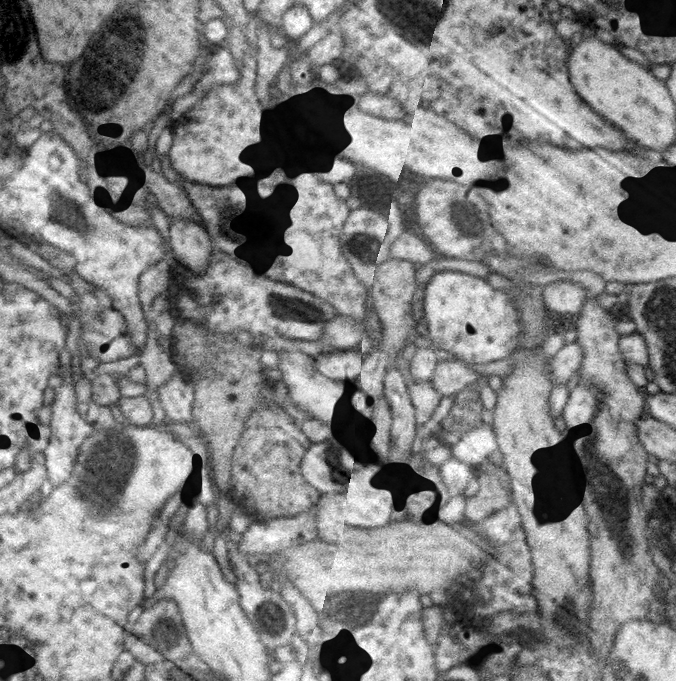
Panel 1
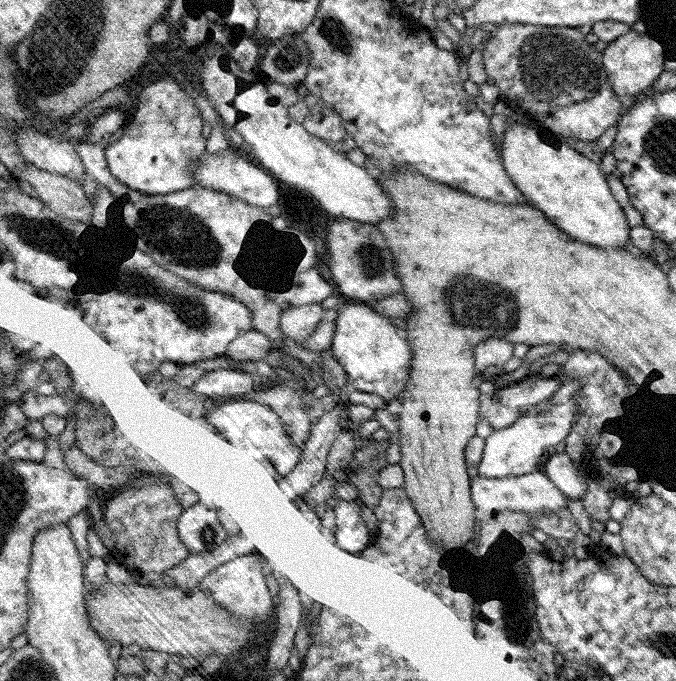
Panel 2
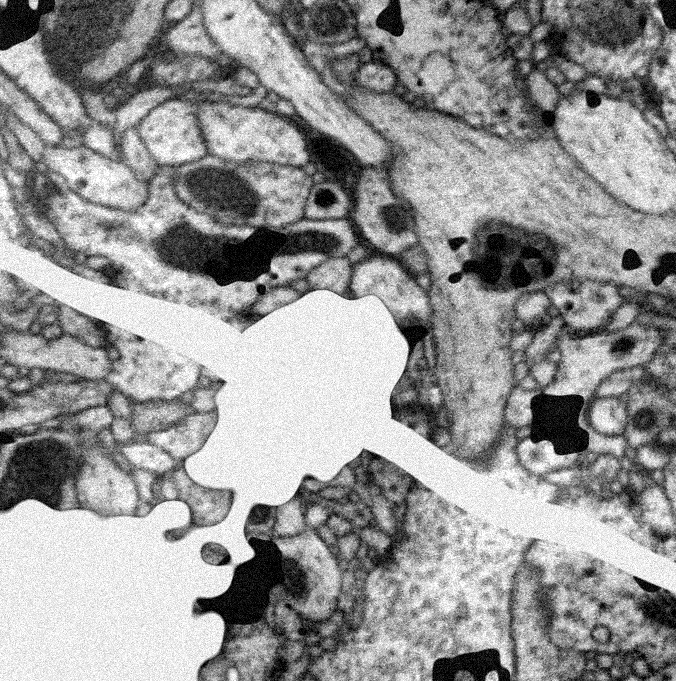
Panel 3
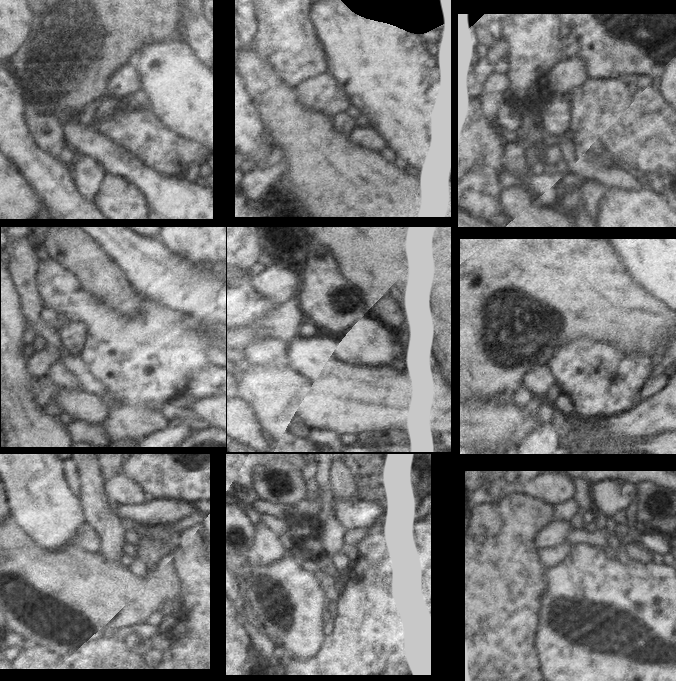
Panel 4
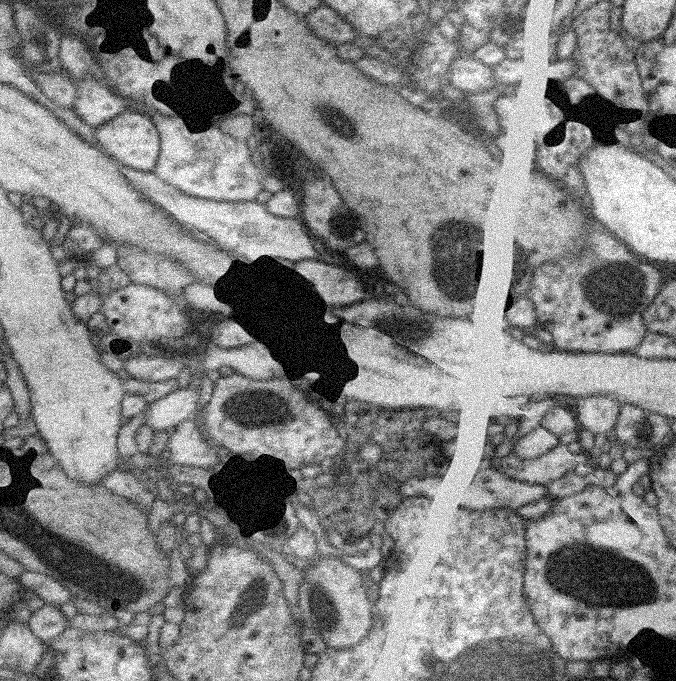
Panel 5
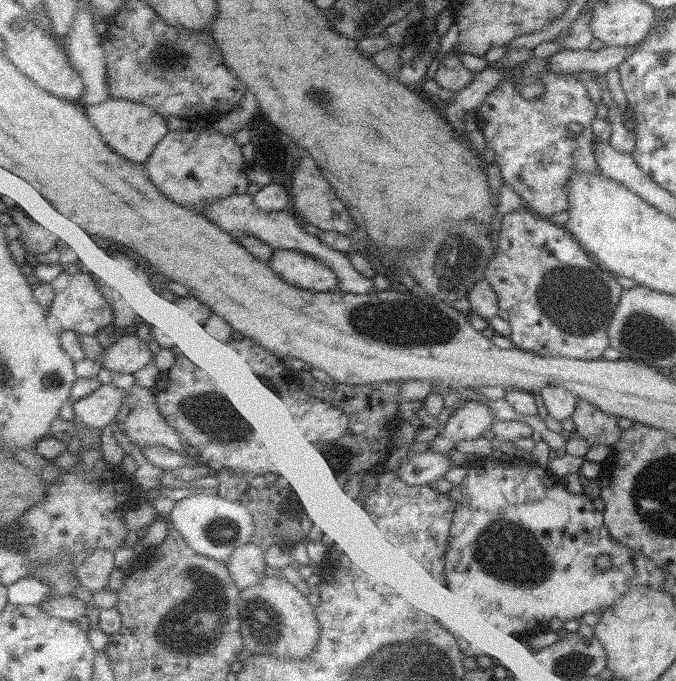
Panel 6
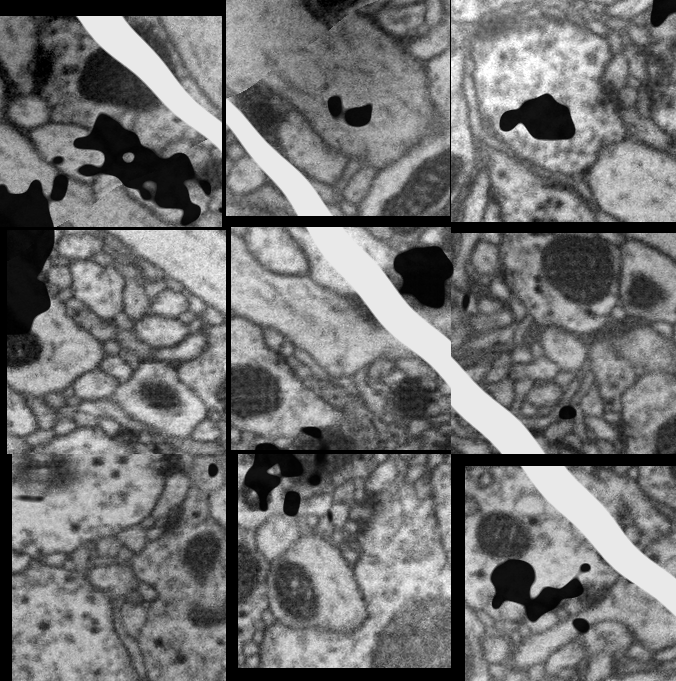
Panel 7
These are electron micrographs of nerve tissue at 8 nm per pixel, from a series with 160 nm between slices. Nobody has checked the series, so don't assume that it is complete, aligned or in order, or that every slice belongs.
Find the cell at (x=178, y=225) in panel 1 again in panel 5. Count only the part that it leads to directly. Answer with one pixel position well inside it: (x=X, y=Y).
(x=98, y=104)

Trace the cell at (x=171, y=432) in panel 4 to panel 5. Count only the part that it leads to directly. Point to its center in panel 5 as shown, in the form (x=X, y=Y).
(x=168, y=412)

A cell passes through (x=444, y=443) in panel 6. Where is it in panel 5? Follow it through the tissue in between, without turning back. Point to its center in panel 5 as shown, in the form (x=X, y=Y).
(x=532, y=445)

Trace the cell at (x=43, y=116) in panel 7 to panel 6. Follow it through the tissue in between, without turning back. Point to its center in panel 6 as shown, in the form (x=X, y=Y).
(x=31, y=49)

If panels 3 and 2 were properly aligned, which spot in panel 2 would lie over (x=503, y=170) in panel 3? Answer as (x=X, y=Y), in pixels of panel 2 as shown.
(x=465, y=215)

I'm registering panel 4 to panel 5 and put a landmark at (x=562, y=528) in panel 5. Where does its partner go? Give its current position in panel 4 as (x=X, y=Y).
(x=558, y=575)

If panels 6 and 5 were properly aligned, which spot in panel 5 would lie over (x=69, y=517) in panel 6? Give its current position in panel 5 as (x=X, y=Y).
(x=127, y=527)

